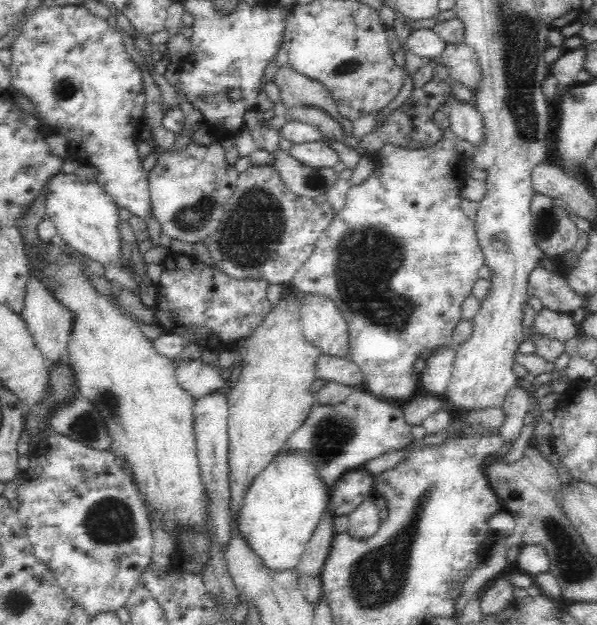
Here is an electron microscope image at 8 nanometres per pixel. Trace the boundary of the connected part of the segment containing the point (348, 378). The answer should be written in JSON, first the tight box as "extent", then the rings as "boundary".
{"extent":[315,353,363,386],"boundary":[[[322,353],[315,363],[315,373],[319,379],[343,385],[359,386],[363,382],[361,368],[348,356],[337,357]]]}

